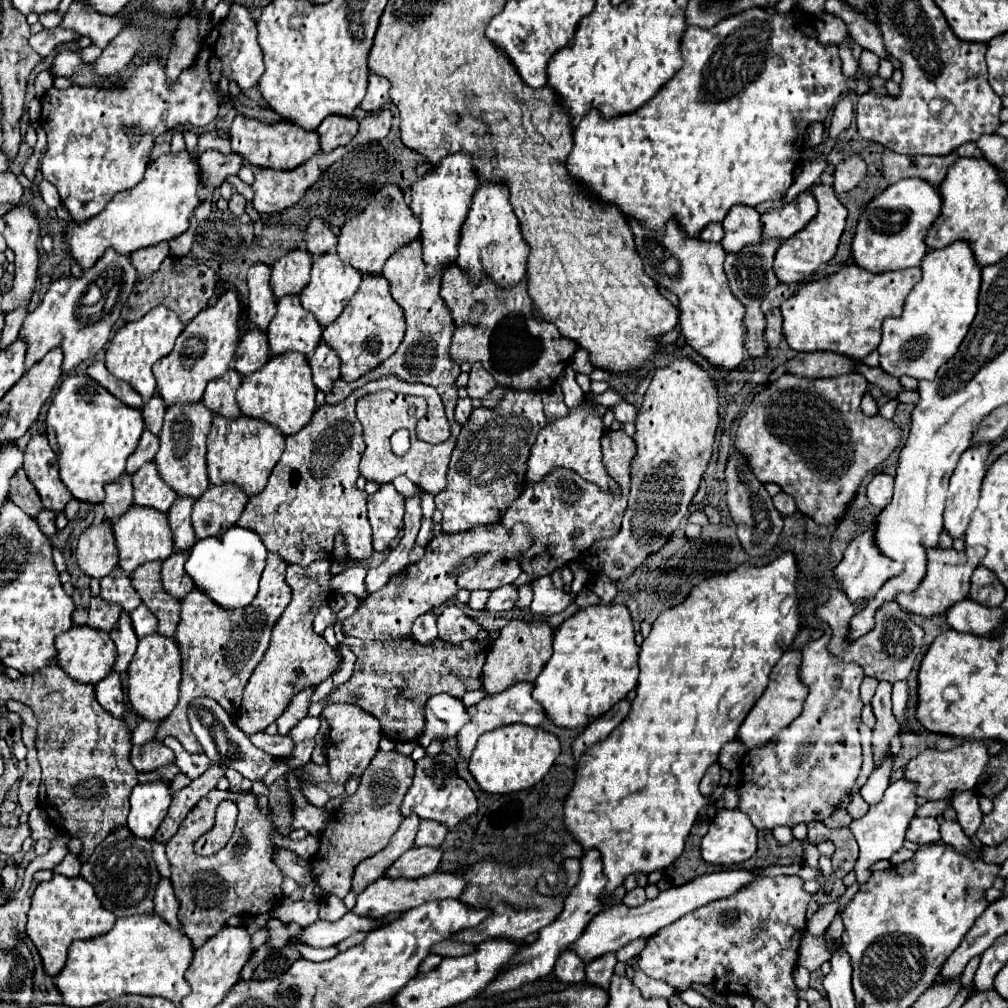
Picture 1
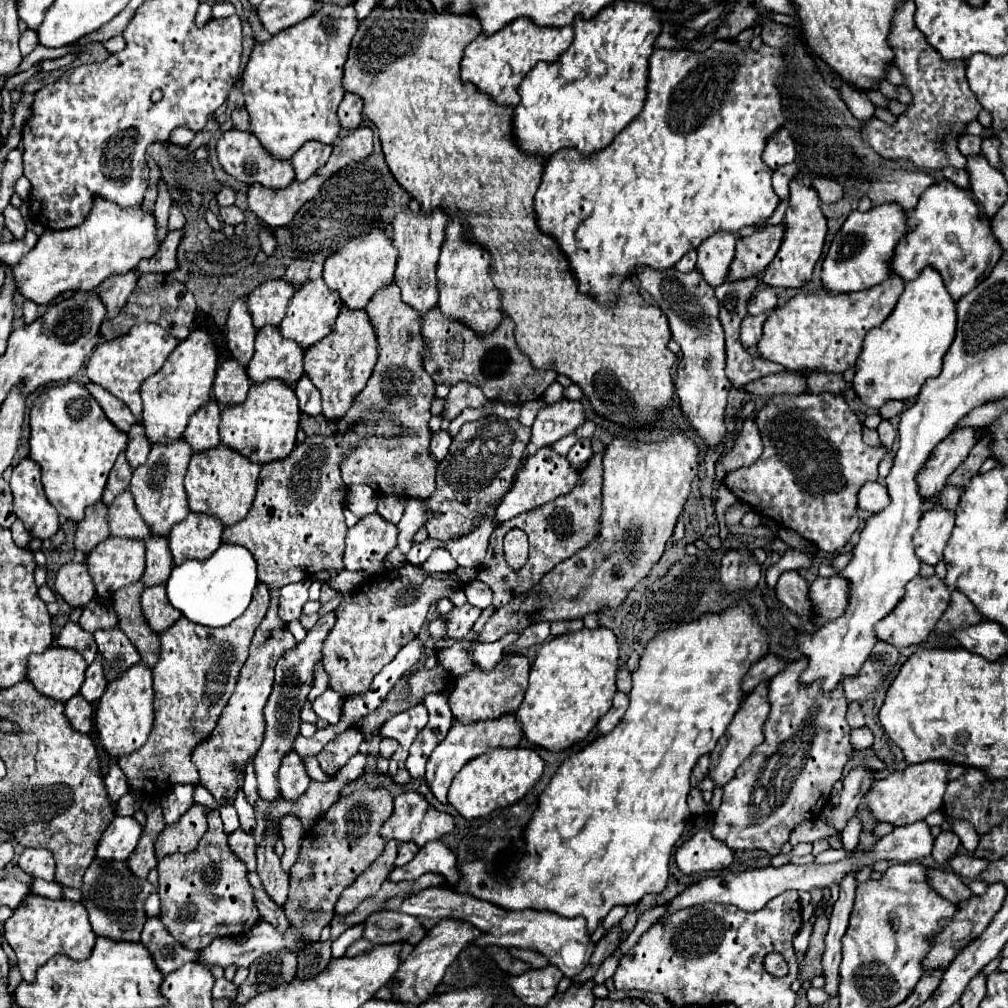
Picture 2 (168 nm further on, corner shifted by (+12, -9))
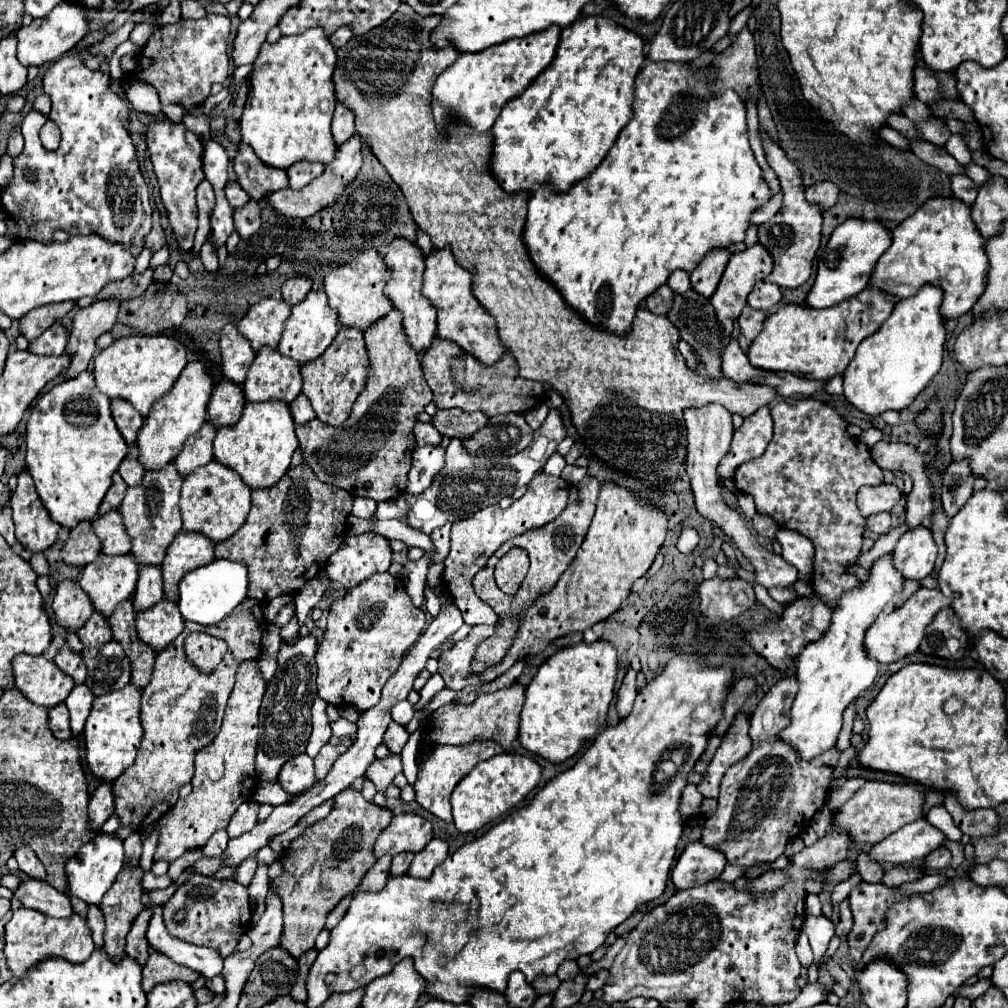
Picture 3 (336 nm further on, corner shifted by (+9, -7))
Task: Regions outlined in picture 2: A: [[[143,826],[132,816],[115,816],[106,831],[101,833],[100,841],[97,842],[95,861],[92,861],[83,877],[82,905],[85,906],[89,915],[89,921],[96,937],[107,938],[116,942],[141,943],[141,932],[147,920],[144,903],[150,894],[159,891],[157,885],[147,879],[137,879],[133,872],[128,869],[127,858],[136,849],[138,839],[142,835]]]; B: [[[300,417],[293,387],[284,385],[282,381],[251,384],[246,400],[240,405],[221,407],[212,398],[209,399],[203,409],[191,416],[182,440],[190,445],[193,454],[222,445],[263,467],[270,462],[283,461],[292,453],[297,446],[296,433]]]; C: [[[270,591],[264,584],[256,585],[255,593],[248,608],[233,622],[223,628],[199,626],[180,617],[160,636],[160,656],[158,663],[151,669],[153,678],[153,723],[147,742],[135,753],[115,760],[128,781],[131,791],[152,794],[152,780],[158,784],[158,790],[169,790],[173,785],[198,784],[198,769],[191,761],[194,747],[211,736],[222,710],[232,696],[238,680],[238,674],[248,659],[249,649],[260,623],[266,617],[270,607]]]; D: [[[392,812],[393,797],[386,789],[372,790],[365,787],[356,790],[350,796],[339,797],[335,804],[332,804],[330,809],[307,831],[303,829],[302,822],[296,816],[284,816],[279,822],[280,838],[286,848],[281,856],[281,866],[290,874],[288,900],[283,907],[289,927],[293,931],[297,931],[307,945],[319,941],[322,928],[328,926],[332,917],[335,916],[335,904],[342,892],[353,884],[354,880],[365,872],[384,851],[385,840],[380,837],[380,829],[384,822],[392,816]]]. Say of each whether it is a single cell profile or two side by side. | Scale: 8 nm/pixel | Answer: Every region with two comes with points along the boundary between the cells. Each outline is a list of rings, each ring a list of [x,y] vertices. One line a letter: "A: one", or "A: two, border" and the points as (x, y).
A: two, border (95, 861), (97, 860), (102, 863), (108, 860), (126, 861)
B: two, border (221, 407), (218, 422), (218, 440), (220, 444)
C: one
D: two, border (305, 831), (301, 837), (295, 861), (289, 868), (289, 871)

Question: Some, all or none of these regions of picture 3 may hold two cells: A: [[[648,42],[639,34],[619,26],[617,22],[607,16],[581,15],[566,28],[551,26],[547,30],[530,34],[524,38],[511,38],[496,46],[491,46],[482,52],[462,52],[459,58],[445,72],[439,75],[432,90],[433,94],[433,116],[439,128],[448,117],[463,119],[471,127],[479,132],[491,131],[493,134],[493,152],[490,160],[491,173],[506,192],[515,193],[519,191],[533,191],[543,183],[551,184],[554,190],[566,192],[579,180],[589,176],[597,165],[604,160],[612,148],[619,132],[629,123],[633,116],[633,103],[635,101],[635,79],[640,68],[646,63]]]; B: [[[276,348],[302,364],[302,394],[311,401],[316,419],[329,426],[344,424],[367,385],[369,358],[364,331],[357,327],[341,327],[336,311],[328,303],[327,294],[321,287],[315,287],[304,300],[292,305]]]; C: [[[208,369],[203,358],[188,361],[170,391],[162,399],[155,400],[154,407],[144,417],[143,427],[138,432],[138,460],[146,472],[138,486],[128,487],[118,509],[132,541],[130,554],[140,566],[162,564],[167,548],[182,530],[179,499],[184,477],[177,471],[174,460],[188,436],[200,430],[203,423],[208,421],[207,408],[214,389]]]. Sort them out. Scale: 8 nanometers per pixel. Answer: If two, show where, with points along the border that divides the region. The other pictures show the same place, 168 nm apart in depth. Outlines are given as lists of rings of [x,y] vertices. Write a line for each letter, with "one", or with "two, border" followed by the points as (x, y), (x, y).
A: two, border (562, 29), (554, 58), (519, 95), (510, 99), (502, 107), (490, 130)
B: two, border (341, 327), (320, 355), (302, 364)
C: two, border (173, 461), (171, 460), (160, 468), (151, 468), (146, 471)

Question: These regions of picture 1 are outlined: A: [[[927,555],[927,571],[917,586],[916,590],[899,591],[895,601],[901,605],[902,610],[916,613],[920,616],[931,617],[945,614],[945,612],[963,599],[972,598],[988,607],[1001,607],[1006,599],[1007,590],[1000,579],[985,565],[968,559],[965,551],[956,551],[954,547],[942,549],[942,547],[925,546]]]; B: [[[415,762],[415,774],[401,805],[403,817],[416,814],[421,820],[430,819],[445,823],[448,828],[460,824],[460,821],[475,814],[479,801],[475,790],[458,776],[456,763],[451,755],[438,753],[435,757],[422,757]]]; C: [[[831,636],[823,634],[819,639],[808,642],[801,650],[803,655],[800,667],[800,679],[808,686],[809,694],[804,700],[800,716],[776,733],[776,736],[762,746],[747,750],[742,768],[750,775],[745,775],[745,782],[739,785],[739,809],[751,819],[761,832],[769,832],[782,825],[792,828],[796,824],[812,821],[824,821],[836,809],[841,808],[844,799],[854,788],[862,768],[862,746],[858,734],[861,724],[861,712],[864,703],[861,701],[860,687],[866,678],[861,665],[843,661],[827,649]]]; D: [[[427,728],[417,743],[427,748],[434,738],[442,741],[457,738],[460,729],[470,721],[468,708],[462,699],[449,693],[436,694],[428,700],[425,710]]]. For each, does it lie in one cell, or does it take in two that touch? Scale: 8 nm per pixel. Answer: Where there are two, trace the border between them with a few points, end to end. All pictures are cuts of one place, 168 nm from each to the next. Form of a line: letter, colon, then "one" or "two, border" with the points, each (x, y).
A: two, border (977, 563), (970, 577), (969, 597)
B: one
C: one
D: one

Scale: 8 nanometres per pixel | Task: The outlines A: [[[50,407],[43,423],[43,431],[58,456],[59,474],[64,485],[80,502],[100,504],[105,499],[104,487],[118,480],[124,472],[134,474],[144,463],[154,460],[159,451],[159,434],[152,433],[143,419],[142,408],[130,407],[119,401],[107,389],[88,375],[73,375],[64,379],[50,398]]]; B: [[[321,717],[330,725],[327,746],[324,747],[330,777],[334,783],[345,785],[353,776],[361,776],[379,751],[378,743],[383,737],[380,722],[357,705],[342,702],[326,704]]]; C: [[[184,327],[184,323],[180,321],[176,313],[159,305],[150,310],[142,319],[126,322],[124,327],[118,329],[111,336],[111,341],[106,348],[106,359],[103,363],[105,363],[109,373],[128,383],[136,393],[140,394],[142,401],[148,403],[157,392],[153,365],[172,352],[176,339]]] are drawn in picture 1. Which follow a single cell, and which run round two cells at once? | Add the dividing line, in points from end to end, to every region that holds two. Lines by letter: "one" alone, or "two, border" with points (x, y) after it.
A: two, border (146, 428), (142, 430), (134, 450), (127, 457), (126, 471)
B: one
C: one

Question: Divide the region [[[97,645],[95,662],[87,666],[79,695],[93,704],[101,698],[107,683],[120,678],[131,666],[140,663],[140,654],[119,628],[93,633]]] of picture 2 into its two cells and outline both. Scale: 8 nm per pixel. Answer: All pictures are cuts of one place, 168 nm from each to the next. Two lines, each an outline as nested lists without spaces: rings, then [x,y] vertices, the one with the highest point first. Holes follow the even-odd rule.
[[[119,628],[98,630],[93,633],[97,655],[102,659],[104,678],[107,683],[120,678],[131,666],[140,663],[140,654]]]
[[[96,655],[95,662],[92,662],[91,666],[87,666],[85,680],[81,683],[79,695],[85,701],[95,704],[104,693],[106,685],[102,659],[99,655]]]

